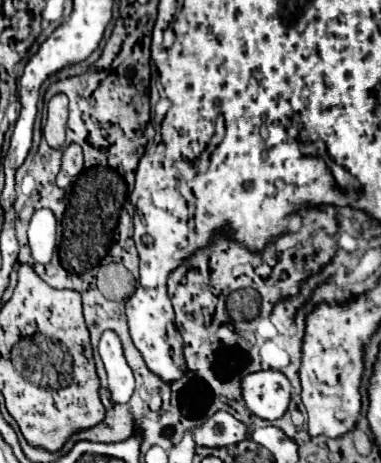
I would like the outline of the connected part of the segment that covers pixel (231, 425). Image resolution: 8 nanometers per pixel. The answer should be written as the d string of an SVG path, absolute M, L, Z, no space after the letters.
M217 411L207 423L197 427L193 431L195 443L199 447L229 447L237 445L245 439L249 439L251 431L247 423L239 423L231 413L227 411Z

